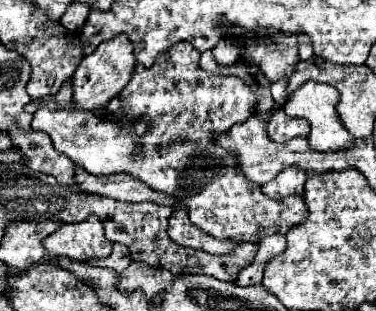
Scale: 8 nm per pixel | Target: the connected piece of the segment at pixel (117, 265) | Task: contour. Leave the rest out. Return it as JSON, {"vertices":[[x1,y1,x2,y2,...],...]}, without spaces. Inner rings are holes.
{"vertices":[[114,244,112,254,108,258,94,258,88,264,90,266,106,266,106,268,114,268,118,272,124,272,132,264,132,258,130,258,130,252,124,244]]}

